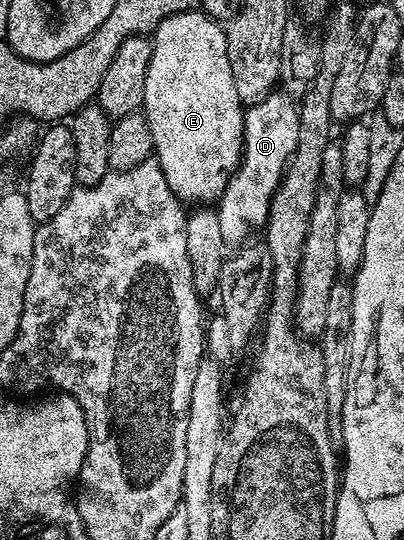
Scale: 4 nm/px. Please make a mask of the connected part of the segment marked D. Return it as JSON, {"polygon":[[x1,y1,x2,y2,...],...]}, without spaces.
{"polygon":[[274,91,259,103,245,109,245,122,243,123,243,147,241,148,241,162,237,169,230,173,229,182,219,200,215,210,219,219,220,230,226,246,237,247,246,242,252,229,260,230,269,219,271,199,279,187,281,177,285,173,285,164,291,159,295,147,299,143,299,115,301,114,298,102,286,93]]}

